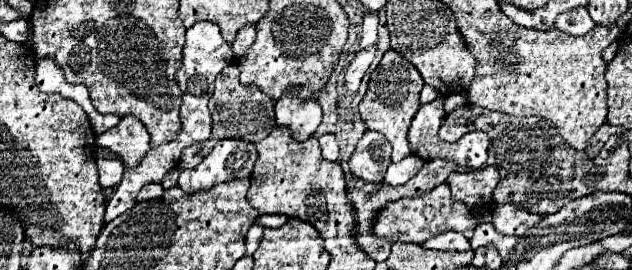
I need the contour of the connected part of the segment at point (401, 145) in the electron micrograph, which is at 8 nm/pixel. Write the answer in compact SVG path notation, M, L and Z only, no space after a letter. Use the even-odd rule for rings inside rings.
M388 51L380 65L372 71L370 75L370 83L368 83L368 93L364 95L364 99L360 101L360 115L362 115L362 121L366 123L368 129L374 129L378 133L382 133L394 147L392 151L392 161L402 161L404 157L410 155L410 143L408 143L408 127L410 127L410 121L414 119L418 107L420 107L420 91L424 87L424 81L422 77L418 75L416 67L402 59L400 53L396 51Z

